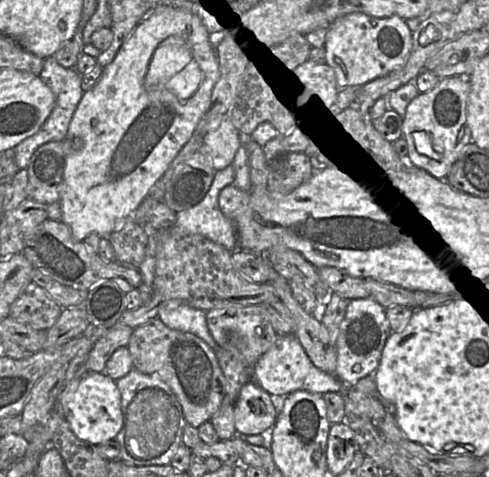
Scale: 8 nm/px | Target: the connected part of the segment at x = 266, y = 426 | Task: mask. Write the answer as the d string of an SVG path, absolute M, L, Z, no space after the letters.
M254 381L240 389L234 405L236 435L262 434L271 430L276 420L273 397Z

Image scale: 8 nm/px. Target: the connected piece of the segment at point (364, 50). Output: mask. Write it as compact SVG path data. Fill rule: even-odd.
M363 12L343 15L332 22L324 48L326 64L334 72L337 91L350 86L363 86L401 67L412 49L412 31L398 15L375 18Z

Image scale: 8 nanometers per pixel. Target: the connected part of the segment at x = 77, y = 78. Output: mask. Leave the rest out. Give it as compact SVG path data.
M53 56L44 60L40 77L53 92L55 103L53 111L40 129L13 148L13 157L19 169L26 169L31 156L41 145L47 142L62 141L65 139L71 119L84 94L84 91L81 88L81 75L74 68L62 67Z

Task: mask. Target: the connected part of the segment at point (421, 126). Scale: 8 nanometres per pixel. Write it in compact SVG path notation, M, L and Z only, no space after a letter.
M470 76L440 78L431 90L419 93L407 106L403 118L403 135L408 144L408 158L412 165L427 171L438 179L446 179L453 164L472 142L467 125L467 102Z

